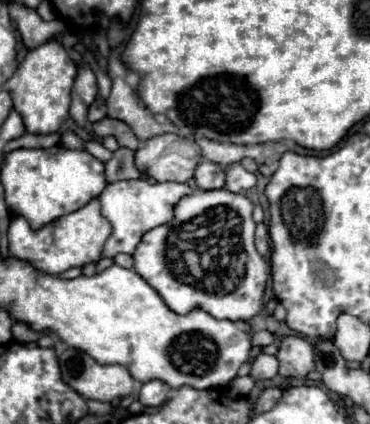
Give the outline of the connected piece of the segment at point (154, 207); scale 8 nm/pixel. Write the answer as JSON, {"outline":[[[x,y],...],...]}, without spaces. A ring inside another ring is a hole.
{"outline":[[[121,180],[121,182],[113,182],[107,184],[107,188],[103,190],[103,194],[99,196],[103,210],[101,214],[111,222],[113,232],[107,238],[101,256],[103,258],[113,258],[119,252],[125,254],[133,254],[141,236],[161,224],[167,224],[173,218],[173,208],[175,204],[191,194],[193,190],[187,184],[179,184],[179,182],[163,182],[163,184],[149,184],[147,180]]]}

